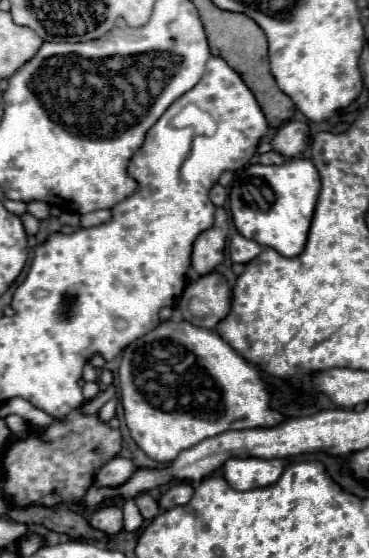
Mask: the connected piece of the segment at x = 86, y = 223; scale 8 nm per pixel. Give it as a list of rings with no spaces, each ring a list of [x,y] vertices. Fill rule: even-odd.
[[[92,211],[92,213],[86,213],[80,217],[80,227],[94,227],[94,225],[100,225],[100,223],[106,223],[110,219],[110,211]]]

